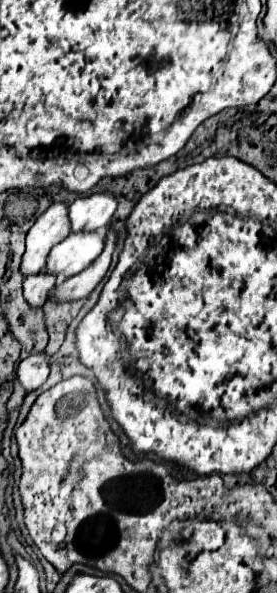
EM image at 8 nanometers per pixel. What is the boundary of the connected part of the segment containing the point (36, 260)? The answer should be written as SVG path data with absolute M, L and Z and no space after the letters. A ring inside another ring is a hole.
M53 202L31 226L27 234L27 250L23 254L23 276L45 270L47 256L55 244L69 236L69 208L65 202Z

